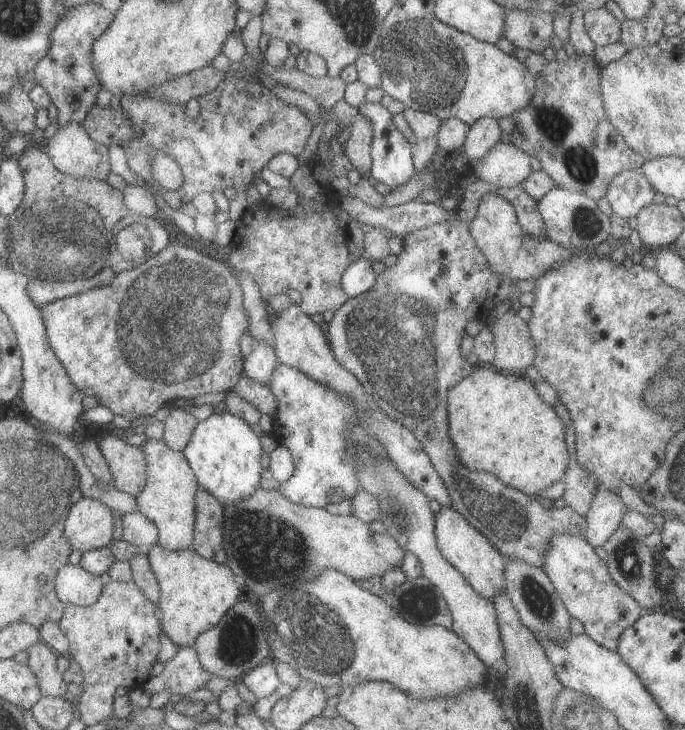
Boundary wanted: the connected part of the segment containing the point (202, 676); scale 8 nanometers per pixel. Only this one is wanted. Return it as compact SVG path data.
M195 646L182 647L177 655L164 665L165 670L160 677L173 694L190 695L190 692L202 689L215 678L214 674L210 674L202 666Z

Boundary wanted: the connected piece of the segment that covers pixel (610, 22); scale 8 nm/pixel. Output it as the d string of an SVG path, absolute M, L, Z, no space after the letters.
M605 7L586 11L584 23L588 37L596 46L620 42L622 24Z

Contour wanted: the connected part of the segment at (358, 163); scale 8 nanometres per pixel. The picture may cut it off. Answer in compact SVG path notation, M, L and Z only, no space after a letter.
M360 114L352 128L352 136L346 145L346 155L355 163L357 179L366 179L364 176L371 172L372 158L372 120Z

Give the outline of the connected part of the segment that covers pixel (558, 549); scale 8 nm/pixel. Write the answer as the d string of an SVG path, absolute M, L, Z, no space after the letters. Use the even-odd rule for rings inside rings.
M560 532L552 536L544 554L542 570L550 578L571 617L584 625L585 634L608 650L616 651L620 634L642 616L640 604L611 578L606 561L598 557L595 546L584 537Z

